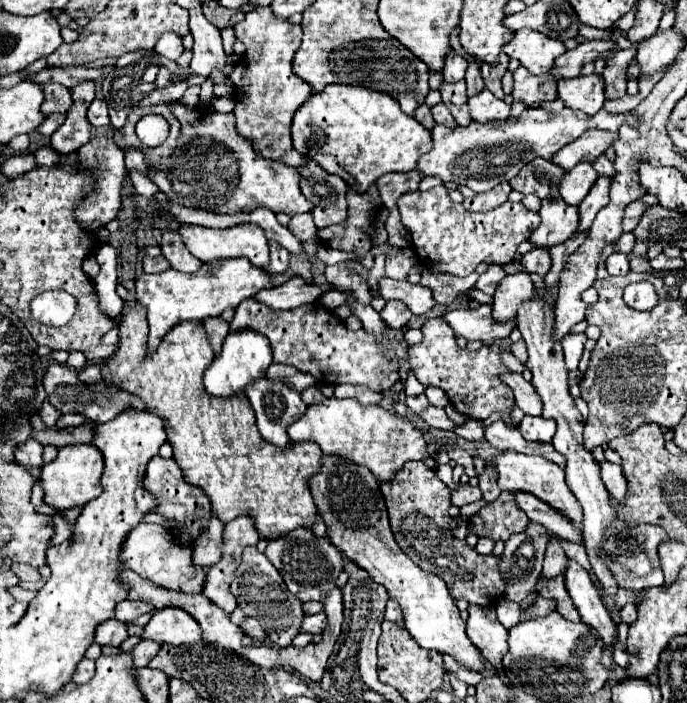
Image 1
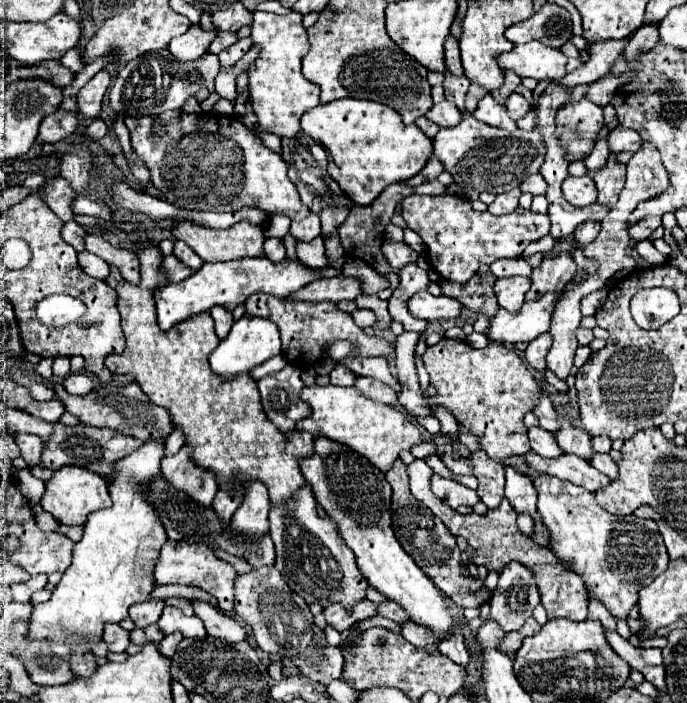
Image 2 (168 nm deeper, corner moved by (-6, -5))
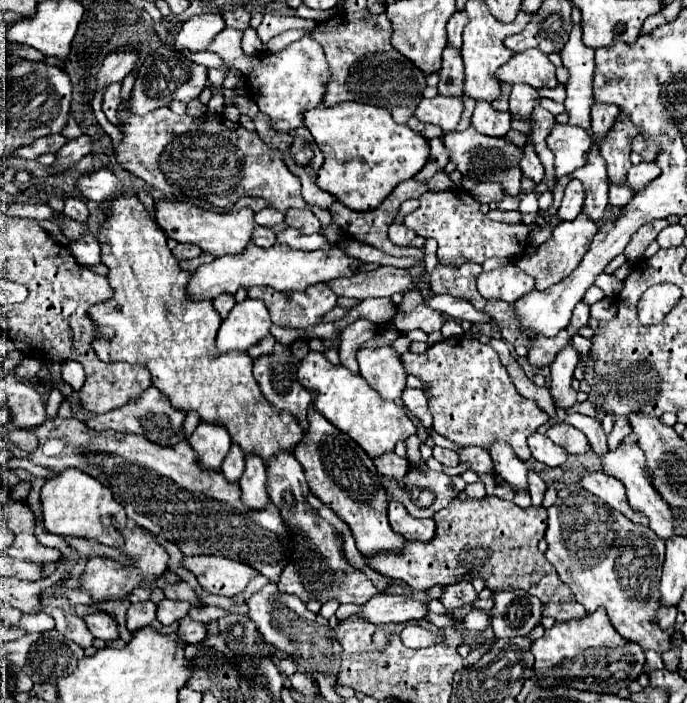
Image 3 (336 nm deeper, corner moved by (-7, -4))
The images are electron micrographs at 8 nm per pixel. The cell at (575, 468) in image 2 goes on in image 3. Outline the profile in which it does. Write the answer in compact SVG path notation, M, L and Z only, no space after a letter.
M596 471L596 473L588 473L580 479L580 485L594 493L596 497L600 497L604 503L612 505L616 511L620 511L624 517L630 517L630 521L634 523L640 523L640 525L648 525L648 517L644 517L642 513L636 513L630 505L628 505L628 499L626 499L626 491L624 491L624 485L602 473L602 471Z

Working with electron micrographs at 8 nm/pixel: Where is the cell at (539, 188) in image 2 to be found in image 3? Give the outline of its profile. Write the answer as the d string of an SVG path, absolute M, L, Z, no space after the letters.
M530 139L524 145L524 157L520 159L520 169L534 183L542 183L542 179L544 179L544 165L540 165L540 159L536 157L536 151L532 149L532 141Z

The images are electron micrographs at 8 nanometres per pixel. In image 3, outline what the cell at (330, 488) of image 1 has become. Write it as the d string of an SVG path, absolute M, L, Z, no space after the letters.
M312 405L308 409L308 423L310 425L304 431L300 445L296 445L292 453L306 471L310 491L348 523L356 539L356 547L364 557L372 557L376 551L402 549L404 537L394 533L388 523L388 499L380 481L382 477L378 475L372 459L360 449L356 441L338 431Z

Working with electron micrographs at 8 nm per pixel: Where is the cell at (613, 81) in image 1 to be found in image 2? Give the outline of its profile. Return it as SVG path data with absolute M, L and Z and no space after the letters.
M645 24L641 26L629 40L625 52L623 52L623 58L625 60L635 60L639 54L645 54L647 50L655 48L659 40L659 32L657 32L657 26L655 24Z

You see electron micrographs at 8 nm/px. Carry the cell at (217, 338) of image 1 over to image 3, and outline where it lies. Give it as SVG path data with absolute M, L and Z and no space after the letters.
M222 293L220 297L216 297L214 299L214 307L216 307L216 311L220 313L220 317L222 319L226 319L226 315L230 313L230 309L234 307L234 295L228 295L228 293Z

